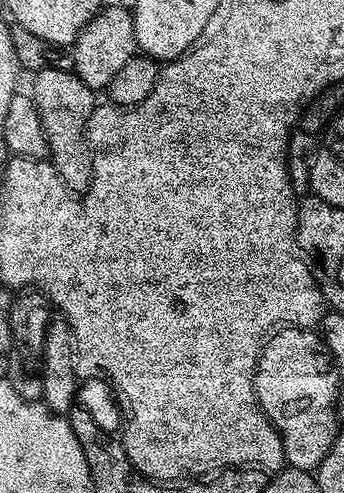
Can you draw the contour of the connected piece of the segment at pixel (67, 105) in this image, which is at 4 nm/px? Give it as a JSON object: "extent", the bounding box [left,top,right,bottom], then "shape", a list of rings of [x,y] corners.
{"extent":[31,68,95,194],"shape":[[[44,68],[32,77],[33,89],[31,95],[35,106],[39,110],[39,118],[43,122],[43,130],[47,134],[49,147],[48,159],[55,166],[61,183],[74,194],[84,194],[93,181],[93,149],[89,147],[89,119],[95,107],[94,89],[89,88],[78,78],[72,70],[59,70],[58,68]]]}

